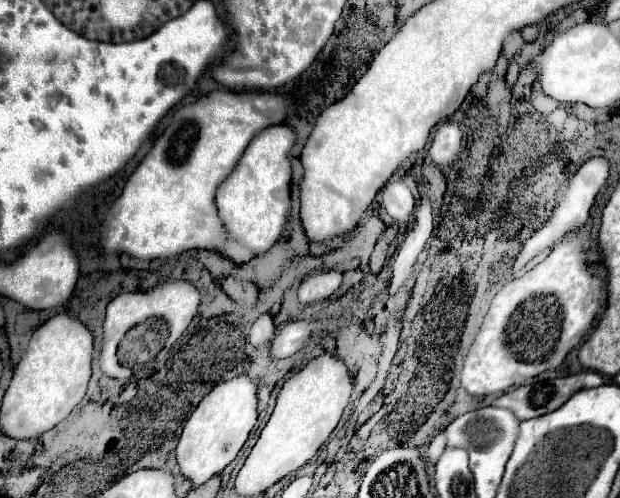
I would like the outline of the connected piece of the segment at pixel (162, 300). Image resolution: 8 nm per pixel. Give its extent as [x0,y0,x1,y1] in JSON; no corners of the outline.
[100,279,200,377]

